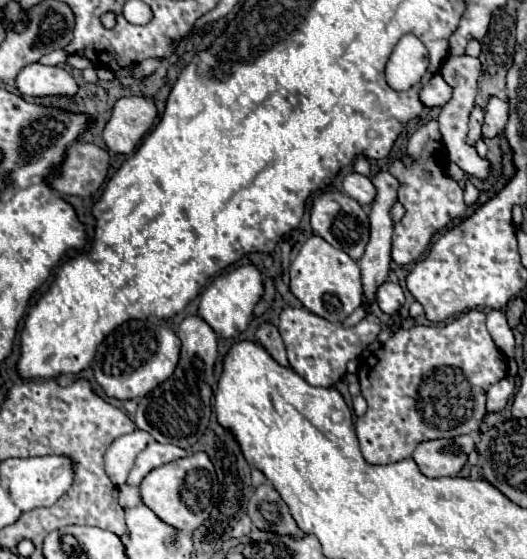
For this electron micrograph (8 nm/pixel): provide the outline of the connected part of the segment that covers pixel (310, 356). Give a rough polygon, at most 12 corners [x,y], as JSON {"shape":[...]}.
{"shape":[[297,307],[281,311],[287,359],[309,385],[329,387],[375,341],[367,311],[341,327]]}

